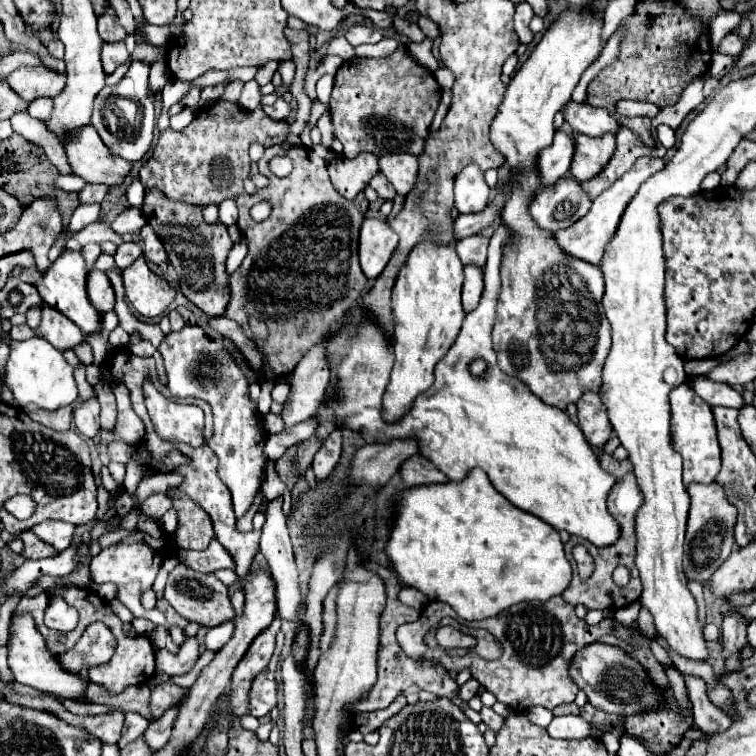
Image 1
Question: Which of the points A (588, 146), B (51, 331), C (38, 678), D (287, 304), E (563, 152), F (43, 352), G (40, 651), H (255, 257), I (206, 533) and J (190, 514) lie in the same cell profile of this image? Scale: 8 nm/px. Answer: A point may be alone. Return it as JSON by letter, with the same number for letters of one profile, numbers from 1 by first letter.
{"A":1,"B":2,"C":3,"D":4,"E":5,"F":6,"G":3,"H":4,"I":7,"J":7}

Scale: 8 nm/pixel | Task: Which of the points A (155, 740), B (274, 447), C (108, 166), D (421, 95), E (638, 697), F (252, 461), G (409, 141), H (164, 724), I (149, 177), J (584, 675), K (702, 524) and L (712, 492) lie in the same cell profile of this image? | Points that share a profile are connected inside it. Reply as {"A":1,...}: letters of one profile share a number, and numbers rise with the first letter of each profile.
{"A":1,"B":2,"C":3,"D":4,"E":5,"F":6,"G":4,"H":1,"I":7,"J":5,"K":8,"L":8}

